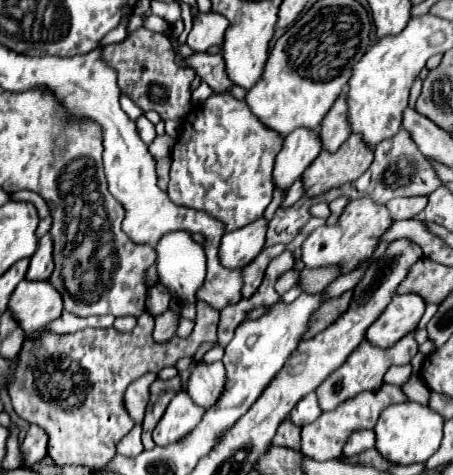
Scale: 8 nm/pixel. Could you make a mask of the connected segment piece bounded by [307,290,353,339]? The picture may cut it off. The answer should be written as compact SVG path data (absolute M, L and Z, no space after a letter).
M353 290L345 291L345 293L339 295L339 297L327 299L327 301L319 307L319 311L313 315L313 319L311 319L311 329L309 329L309 333L307 333L307 339L313 337L313 335L317 335L319 331L323 331L325 327L333 325L333 323L347 311L347 305L351 303L351 295L353 295Z

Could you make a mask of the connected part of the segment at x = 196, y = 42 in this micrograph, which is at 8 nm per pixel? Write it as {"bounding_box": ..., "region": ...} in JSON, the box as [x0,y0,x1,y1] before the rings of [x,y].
{"bounding_box":[187,11,229,51],"region":[[[199,11],[193,19],[193,27],[187,35],[187,45],[193,51],[207,51],[213,45],[221,45],[227,25],[229,25],[229,21],[221,13],[215,13],[215,11],[201,13]]]}

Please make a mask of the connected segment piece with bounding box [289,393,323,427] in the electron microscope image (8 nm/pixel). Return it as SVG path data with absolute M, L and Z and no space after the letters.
M309 393L307 397L303 397L303 399L293 407L289 419L291 419L295 425L303 427L303 425L307 425L307 423L313 423L321 413L323 413L323 411L321 411L321 407L319 407L319 403L317 403L317 395L315 395L315 393Z

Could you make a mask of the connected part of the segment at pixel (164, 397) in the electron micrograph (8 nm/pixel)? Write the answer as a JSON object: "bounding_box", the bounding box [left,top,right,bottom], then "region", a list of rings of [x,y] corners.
{"bounding_box":[143,377,181,449],"region":[[[173,377],[171,381],[159,381],[157,385],[151,385],[151,399],[147,405],[147,413],[143,419],[143,445],[145,449],[153,449],[155,443],[151,439],[151,433],[155,429],[155,425],[159,423],[161,415],[165,413],[165,407],[171,403],[173,395],[177,395],[177,391],[181,391],[181,377]]]}

